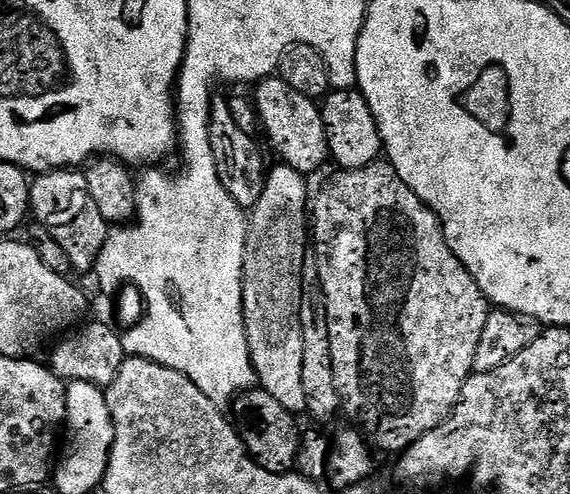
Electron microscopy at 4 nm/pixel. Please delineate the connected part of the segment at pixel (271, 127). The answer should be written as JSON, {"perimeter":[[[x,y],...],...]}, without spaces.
{"perimeter":[[[277,77],[261,80],[253,88],[252,98],[258,111],[261,130],[264,135],[266,131],[267,141],[274,146],[275,153],[282,158],[279,160],[285,166],[310,177],[313,176],[313,171],[320,170],[328,163],[330,159],[328,137],[319,104],[315,100],[304,97],[304,93],[296,93],[292,85]]]}

